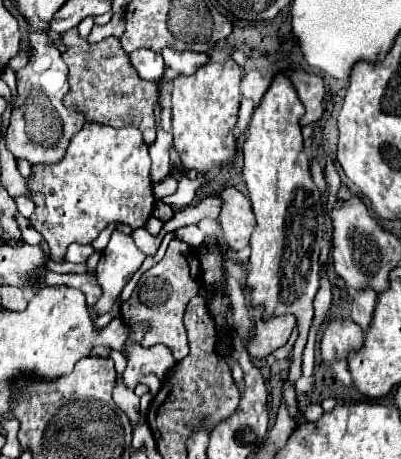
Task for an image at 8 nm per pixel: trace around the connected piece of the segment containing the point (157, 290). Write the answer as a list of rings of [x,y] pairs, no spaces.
[[[173,239],[167,247],[165,257],[155,267],[147,269],[141,275],[131,299],[121,305],[123,321],[127,325],[133,325],[135,321],[147,321],[151,325],[151,329],[143,337],[141,345],[147,347],[147,349],[153,347],[153,345],[165,345],[173,353],[175,361],[179,361],[189,353],[187,333],[185,333],[185,327],[183,327],[183,313],[185,313],[189,299],[197,295],[197,289],[199,289],[199,257],[197,257],[197,251],[193,247],[189,247],[187,243]]]

